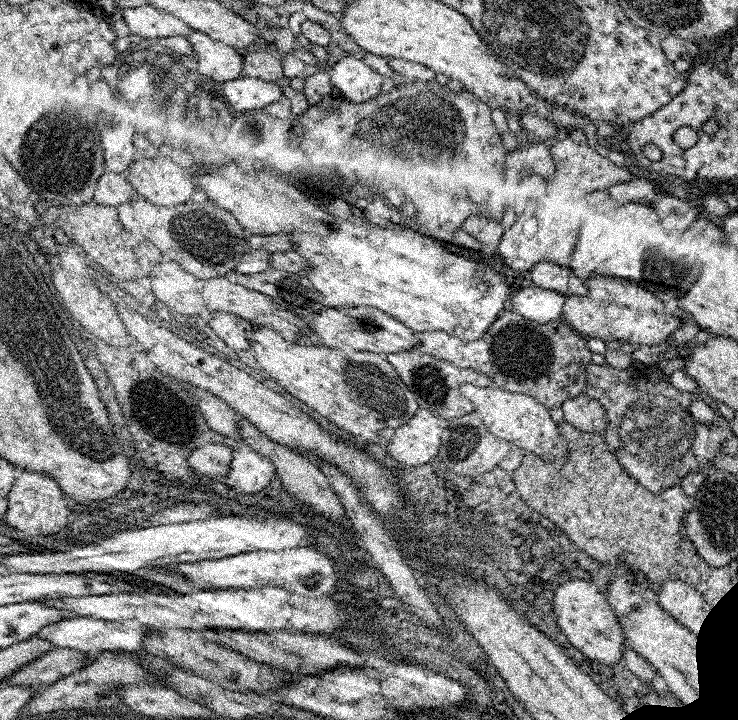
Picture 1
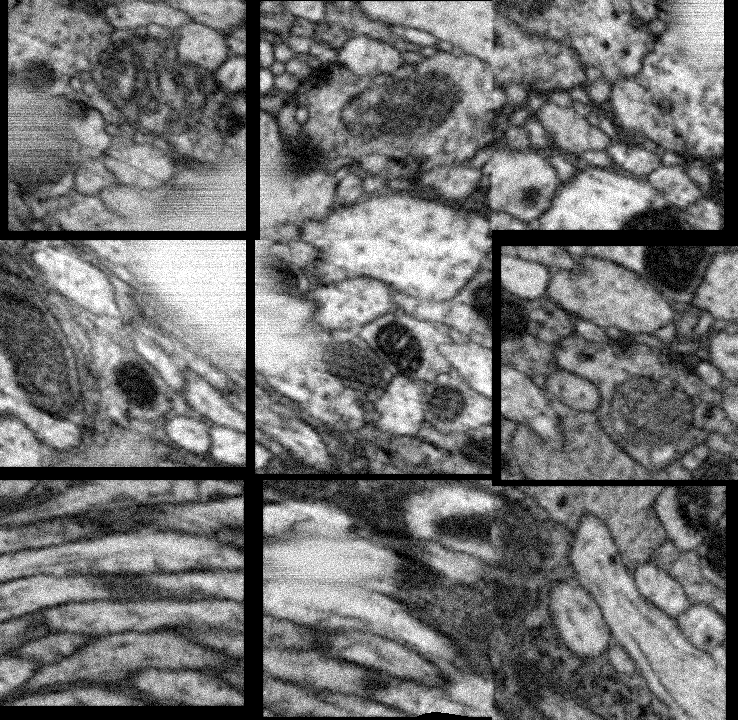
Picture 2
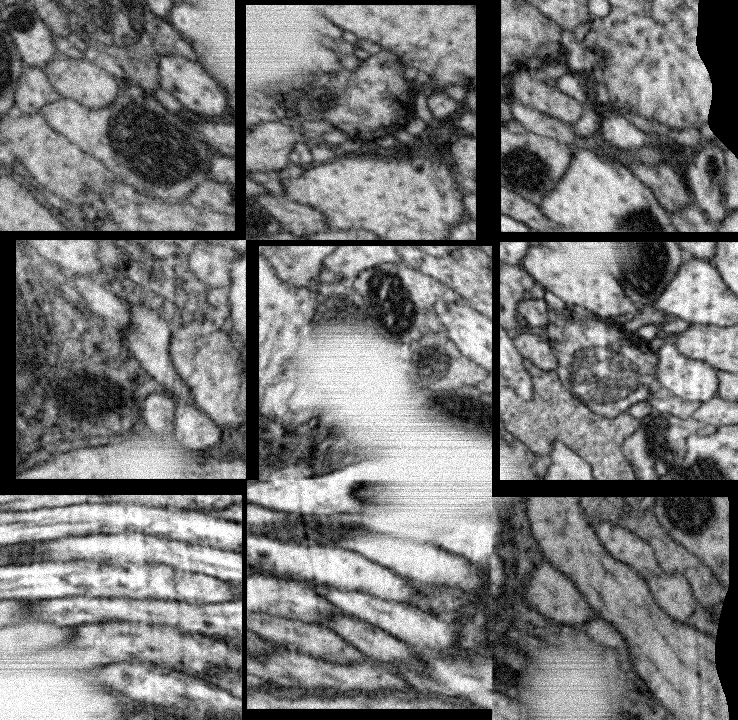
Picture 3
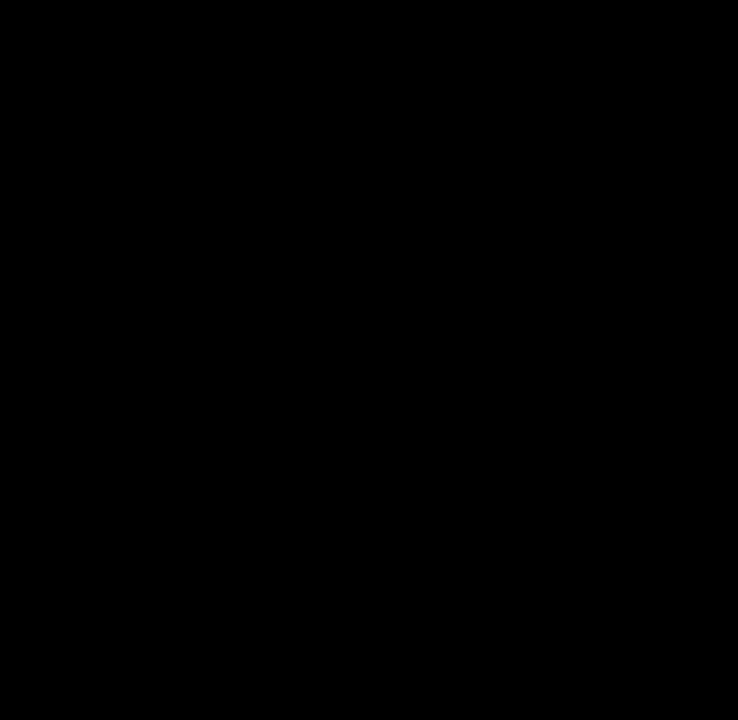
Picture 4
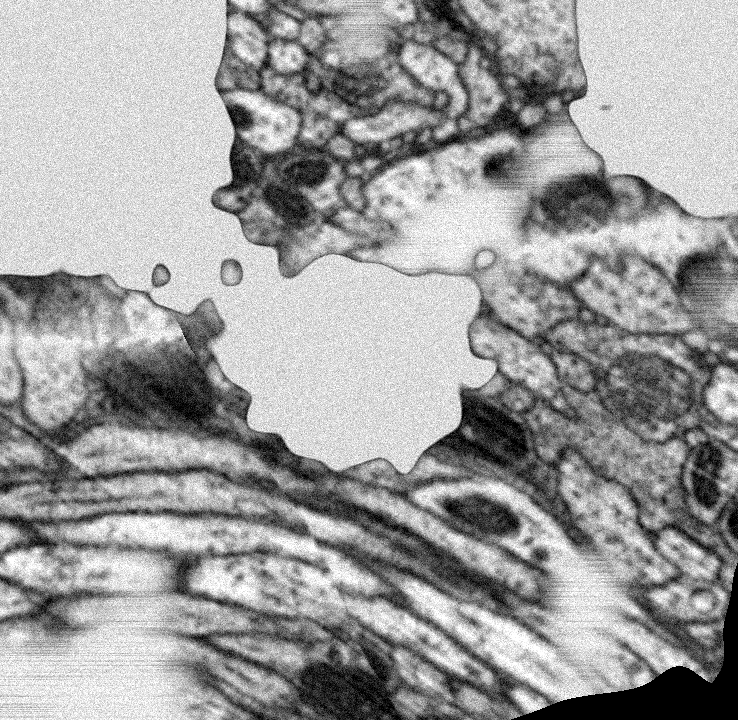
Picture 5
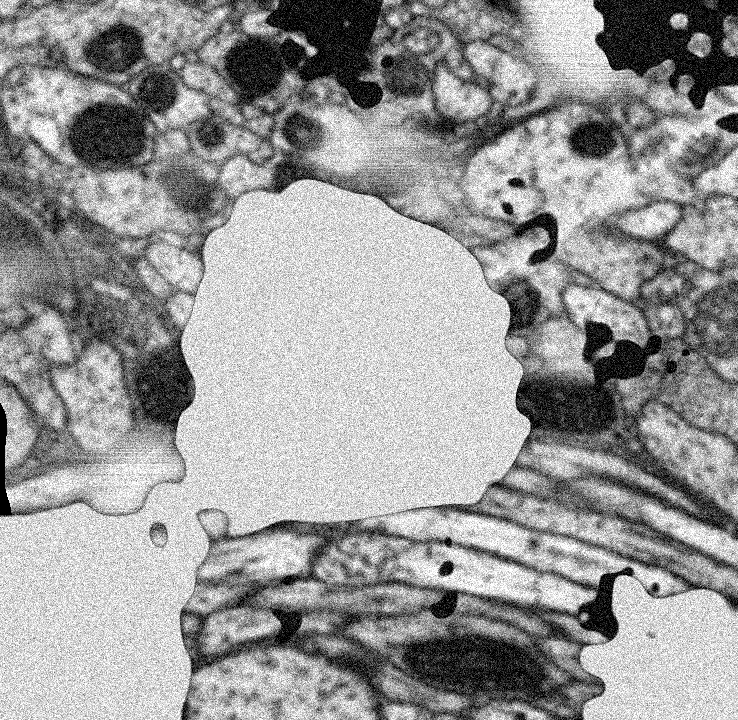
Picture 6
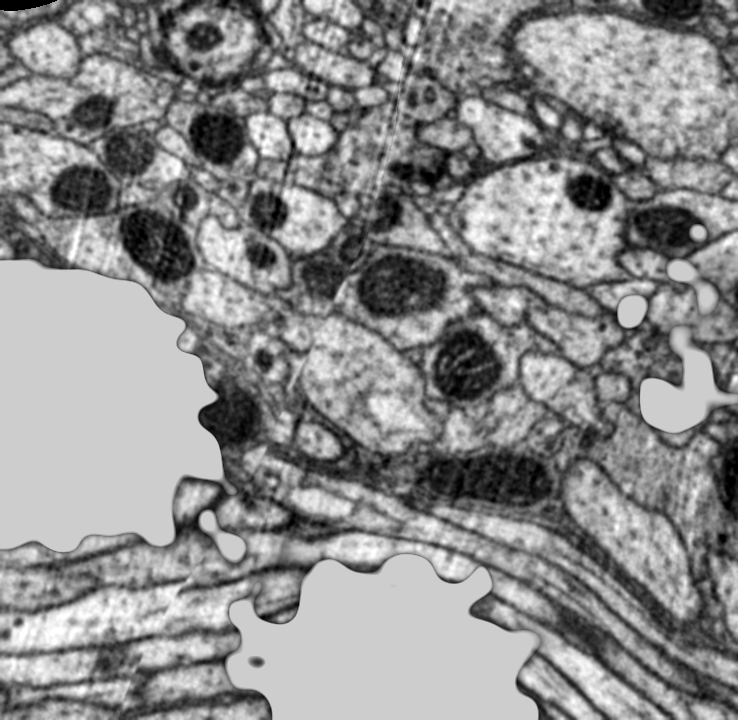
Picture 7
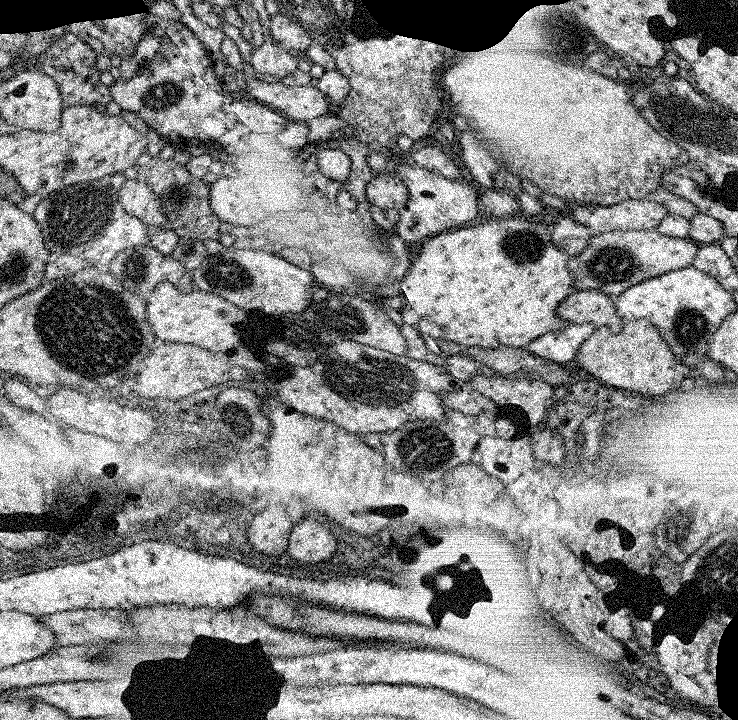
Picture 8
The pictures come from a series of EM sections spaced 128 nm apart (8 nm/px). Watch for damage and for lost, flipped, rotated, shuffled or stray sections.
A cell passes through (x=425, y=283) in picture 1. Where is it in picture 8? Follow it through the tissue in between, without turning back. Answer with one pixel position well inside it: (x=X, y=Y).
(x=501, y=287)

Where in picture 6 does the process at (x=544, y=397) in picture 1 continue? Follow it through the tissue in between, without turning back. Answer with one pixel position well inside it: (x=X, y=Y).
(x=618, y=265)

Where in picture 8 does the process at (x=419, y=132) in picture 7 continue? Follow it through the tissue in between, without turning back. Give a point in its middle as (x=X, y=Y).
(x=387, y=191)

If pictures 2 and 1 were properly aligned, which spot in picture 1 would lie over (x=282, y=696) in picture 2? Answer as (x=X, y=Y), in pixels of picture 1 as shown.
(x=265, y=715)

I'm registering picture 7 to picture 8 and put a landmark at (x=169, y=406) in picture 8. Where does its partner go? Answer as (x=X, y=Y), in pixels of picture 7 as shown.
(x=219, y=333)

